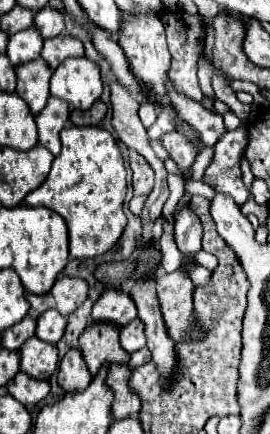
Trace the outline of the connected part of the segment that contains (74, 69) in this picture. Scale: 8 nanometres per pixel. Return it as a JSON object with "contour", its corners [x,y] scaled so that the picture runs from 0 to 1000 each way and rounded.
{"contour":[[[248,134],[219,147],[219,157],[189,175],[189,221],[241,230],[278,253],[322,253],[344,244],[352,230],[367,230],[381,212],[367,152],[322,134]]]}

